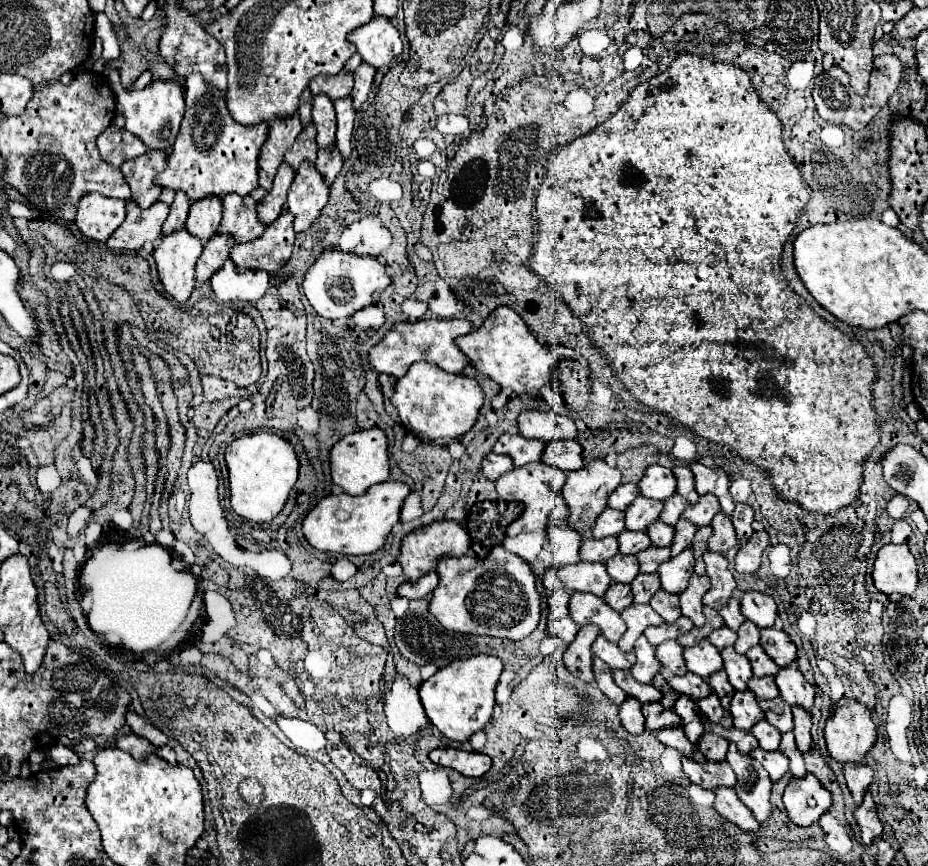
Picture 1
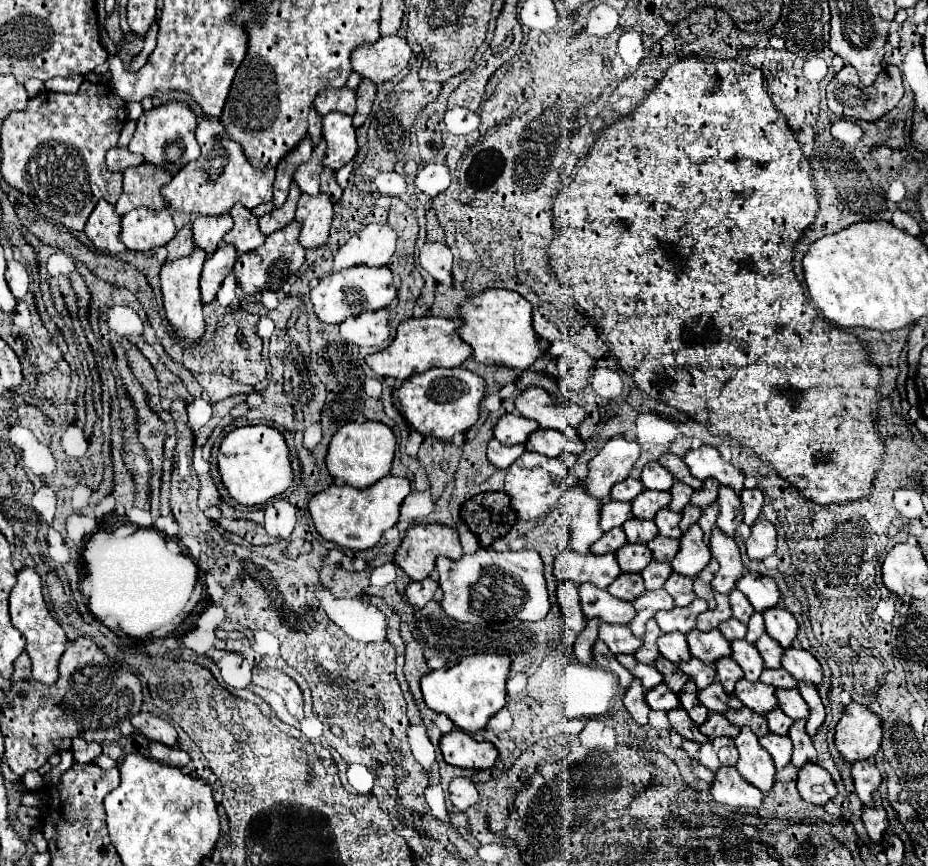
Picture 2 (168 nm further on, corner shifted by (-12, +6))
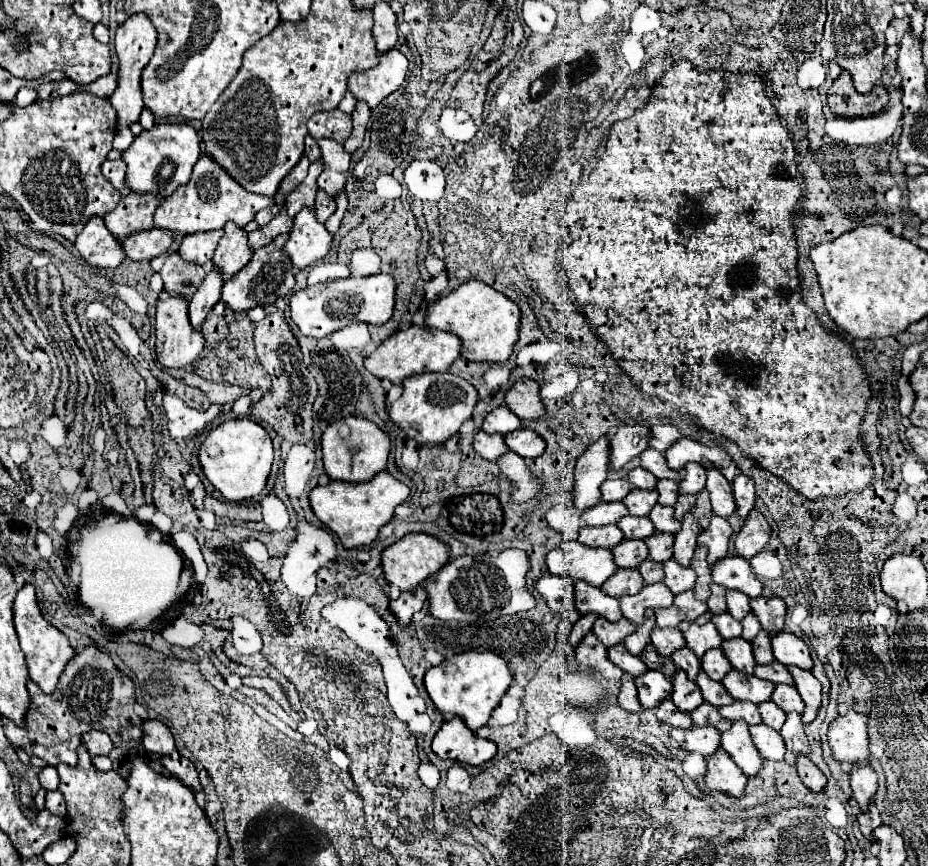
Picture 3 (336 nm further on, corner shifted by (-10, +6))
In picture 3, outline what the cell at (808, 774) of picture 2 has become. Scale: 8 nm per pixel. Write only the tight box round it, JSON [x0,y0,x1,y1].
[797,756,827,792]

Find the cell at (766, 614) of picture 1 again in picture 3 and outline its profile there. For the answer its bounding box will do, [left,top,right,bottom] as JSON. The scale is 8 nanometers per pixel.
[711,556,763,598]

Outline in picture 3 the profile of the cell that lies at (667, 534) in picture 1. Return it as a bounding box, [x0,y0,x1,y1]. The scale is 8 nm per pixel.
[649,504,681,534]

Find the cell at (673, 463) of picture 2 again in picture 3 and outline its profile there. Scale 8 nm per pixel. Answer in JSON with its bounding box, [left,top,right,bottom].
[639,448,681,482]

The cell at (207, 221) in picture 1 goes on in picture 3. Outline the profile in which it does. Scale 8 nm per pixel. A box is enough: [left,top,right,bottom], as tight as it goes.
[179,230,223,264]

